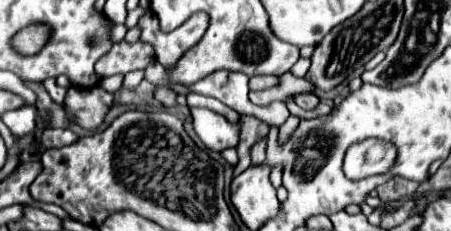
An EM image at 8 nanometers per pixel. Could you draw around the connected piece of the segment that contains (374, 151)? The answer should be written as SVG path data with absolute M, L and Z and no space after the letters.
M365 139L347 149L343 173L349 179L365 179L381 175L395 165L395 159L397 149L393 143L381 139Z

